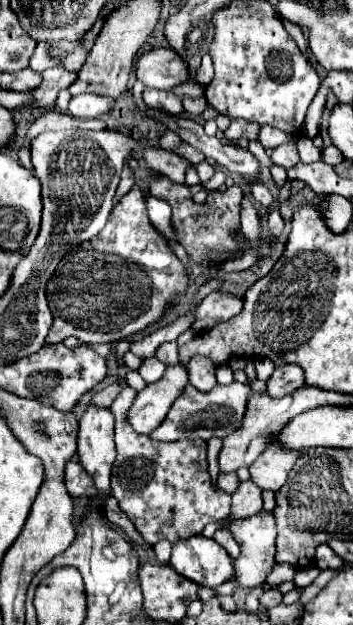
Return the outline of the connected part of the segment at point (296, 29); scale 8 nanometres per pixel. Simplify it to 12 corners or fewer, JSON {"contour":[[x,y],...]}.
{"contour":[[288,21],[283,22],[287,32],[297,43],[303,56],[311,62],[308,45],[301,28]]}

